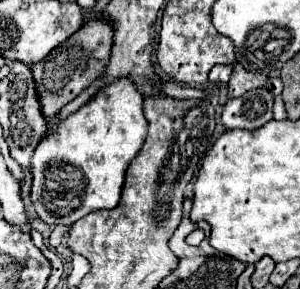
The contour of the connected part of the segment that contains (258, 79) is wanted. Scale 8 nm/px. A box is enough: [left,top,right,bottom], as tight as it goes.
[228,62,266,98]

